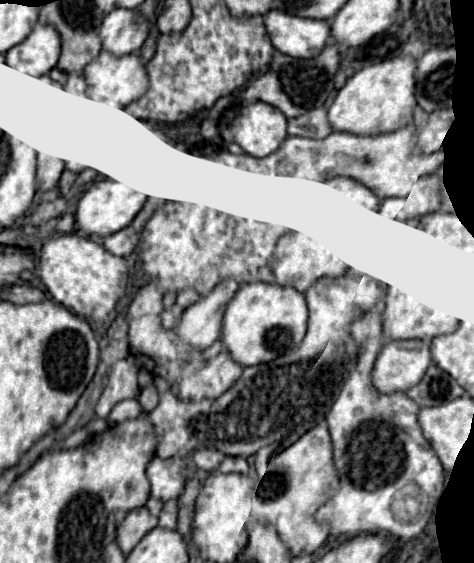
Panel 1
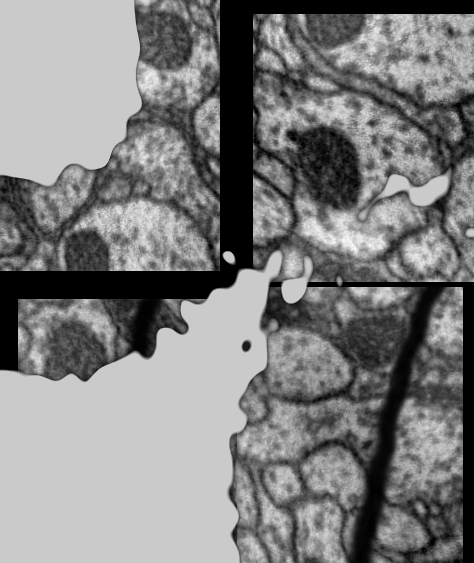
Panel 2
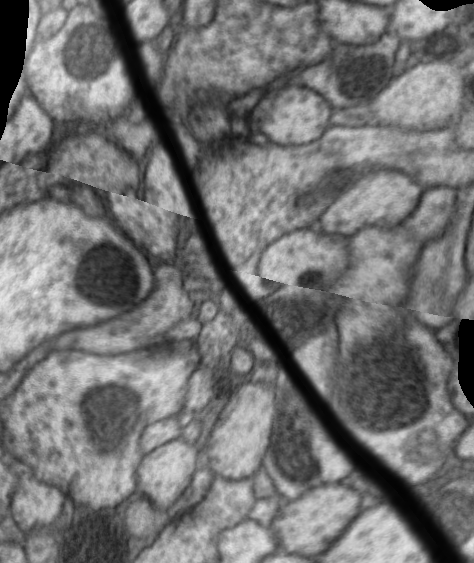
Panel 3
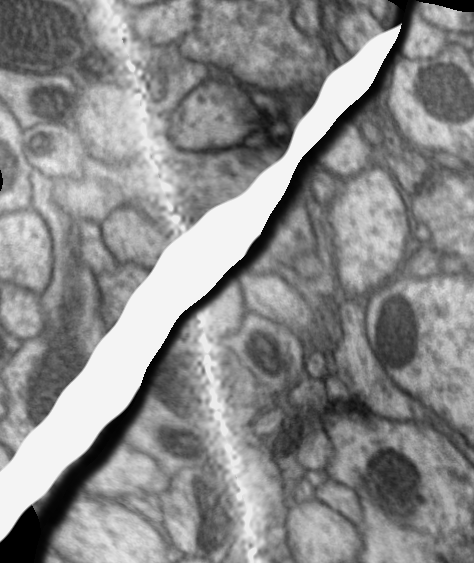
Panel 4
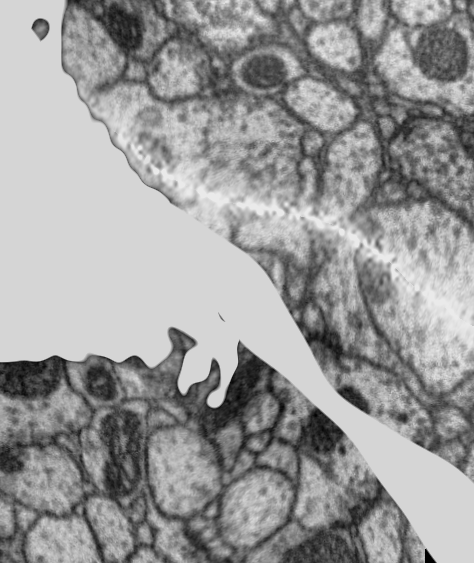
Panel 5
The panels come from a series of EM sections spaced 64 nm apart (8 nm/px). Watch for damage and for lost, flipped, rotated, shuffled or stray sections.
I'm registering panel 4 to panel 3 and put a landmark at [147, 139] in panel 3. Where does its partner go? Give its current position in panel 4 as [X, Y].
[393, 168]

